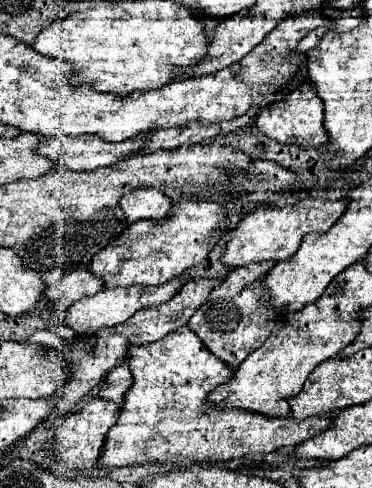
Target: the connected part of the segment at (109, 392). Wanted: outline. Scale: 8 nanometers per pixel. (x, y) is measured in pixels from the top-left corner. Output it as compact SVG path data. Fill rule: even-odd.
M118 365L106 375L98 397L114 401L118 407L122 407L124 405L124 393L130 389L130 385L132 385L132 373L130 373L128 365Z

